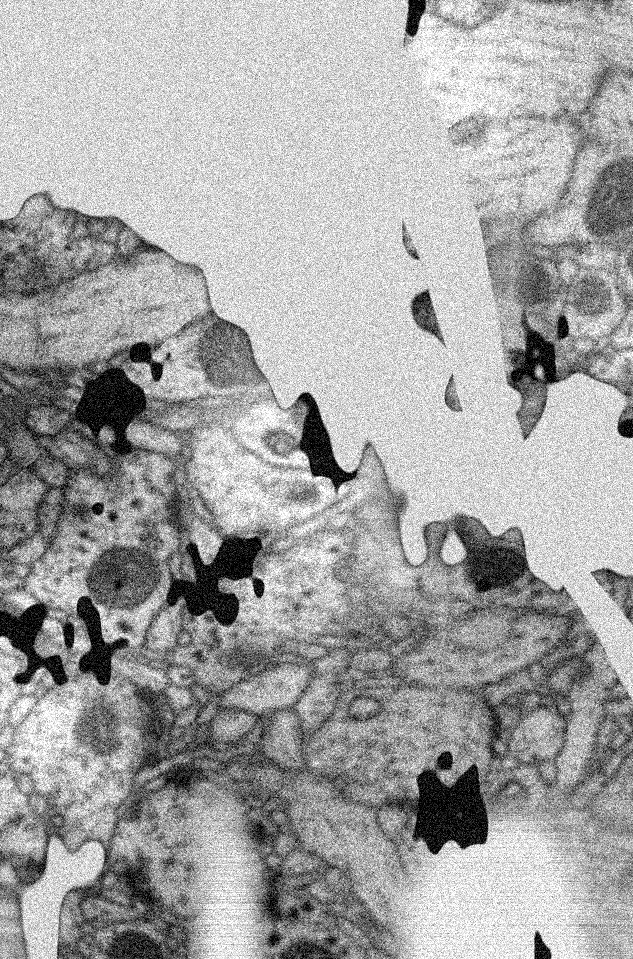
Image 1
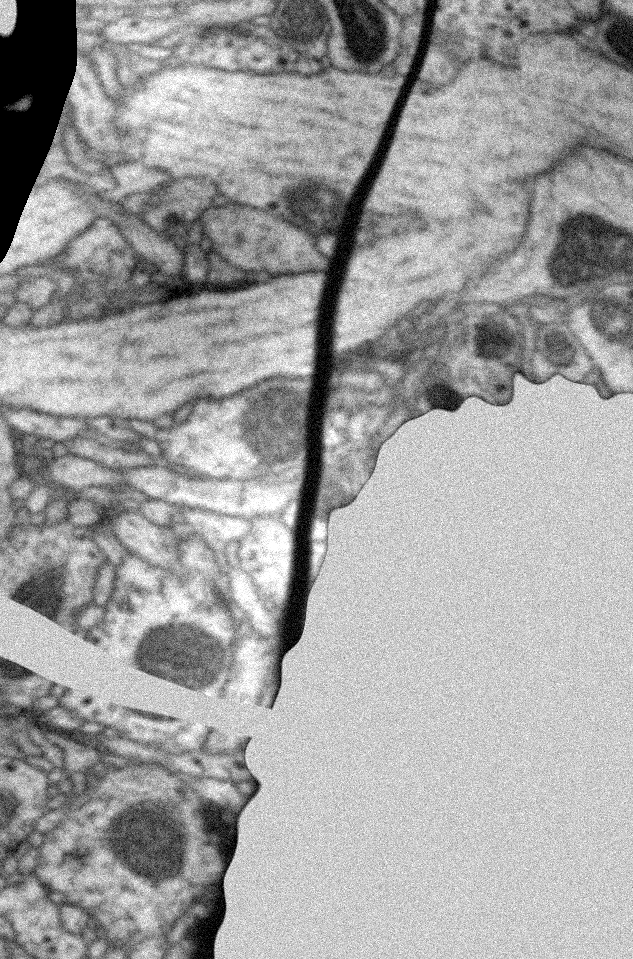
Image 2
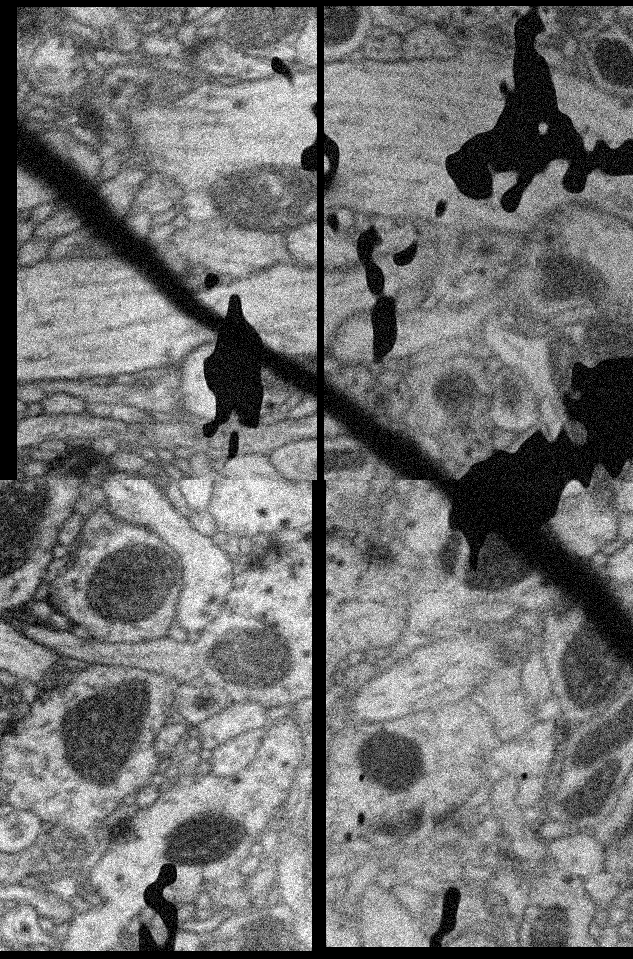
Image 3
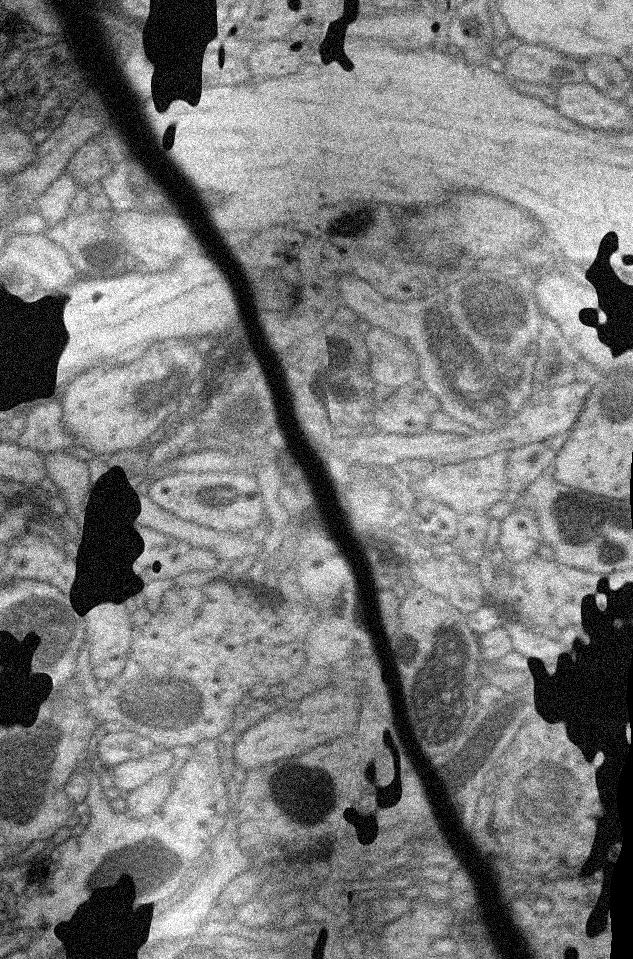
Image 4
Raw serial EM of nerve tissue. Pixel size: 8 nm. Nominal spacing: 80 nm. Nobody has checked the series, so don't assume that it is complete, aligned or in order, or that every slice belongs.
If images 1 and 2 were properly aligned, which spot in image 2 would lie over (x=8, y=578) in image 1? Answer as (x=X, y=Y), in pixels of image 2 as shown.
(x=37, y=694)

